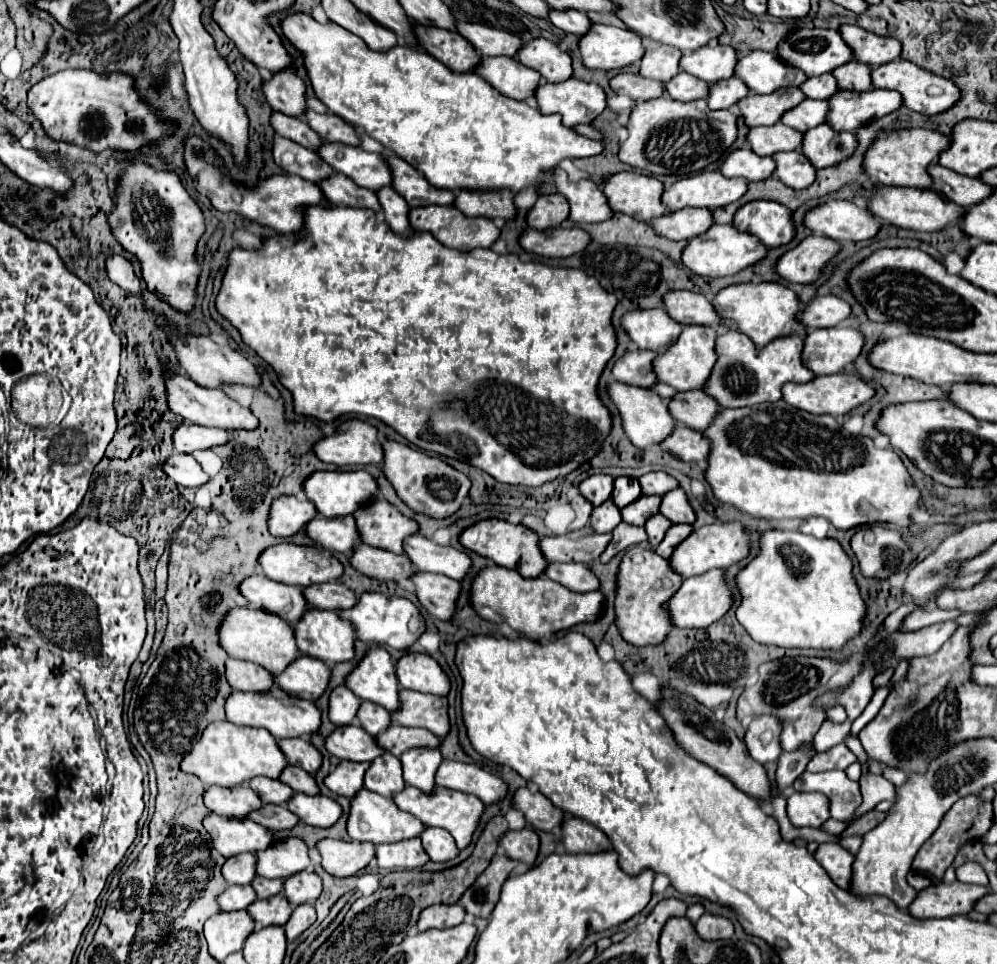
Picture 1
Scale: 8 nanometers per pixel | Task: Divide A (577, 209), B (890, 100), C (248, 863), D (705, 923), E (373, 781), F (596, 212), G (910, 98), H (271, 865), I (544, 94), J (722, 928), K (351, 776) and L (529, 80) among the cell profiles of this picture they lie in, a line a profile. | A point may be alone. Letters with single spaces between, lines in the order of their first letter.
A F
B
C
D J
E
G
H
I
K
L

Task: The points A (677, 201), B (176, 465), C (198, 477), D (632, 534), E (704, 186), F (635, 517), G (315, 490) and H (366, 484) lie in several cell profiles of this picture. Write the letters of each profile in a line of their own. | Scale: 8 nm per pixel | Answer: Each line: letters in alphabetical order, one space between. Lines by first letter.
A E
B C
D
F
G H

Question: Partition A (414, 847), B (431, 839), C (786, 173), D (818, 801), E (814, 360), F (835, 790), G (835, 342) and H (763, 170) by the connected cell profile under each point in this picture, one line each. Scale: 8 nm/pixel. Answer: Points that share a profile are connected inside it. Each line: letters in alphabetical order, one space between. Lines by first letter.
A
B
C
D
E G
F
H

